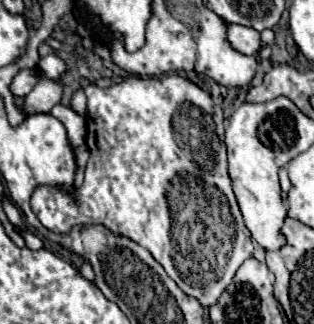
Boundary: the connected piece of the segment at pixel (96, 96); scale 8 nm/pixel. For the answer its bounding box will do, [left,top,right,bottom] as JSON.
[30,75,252,307]

